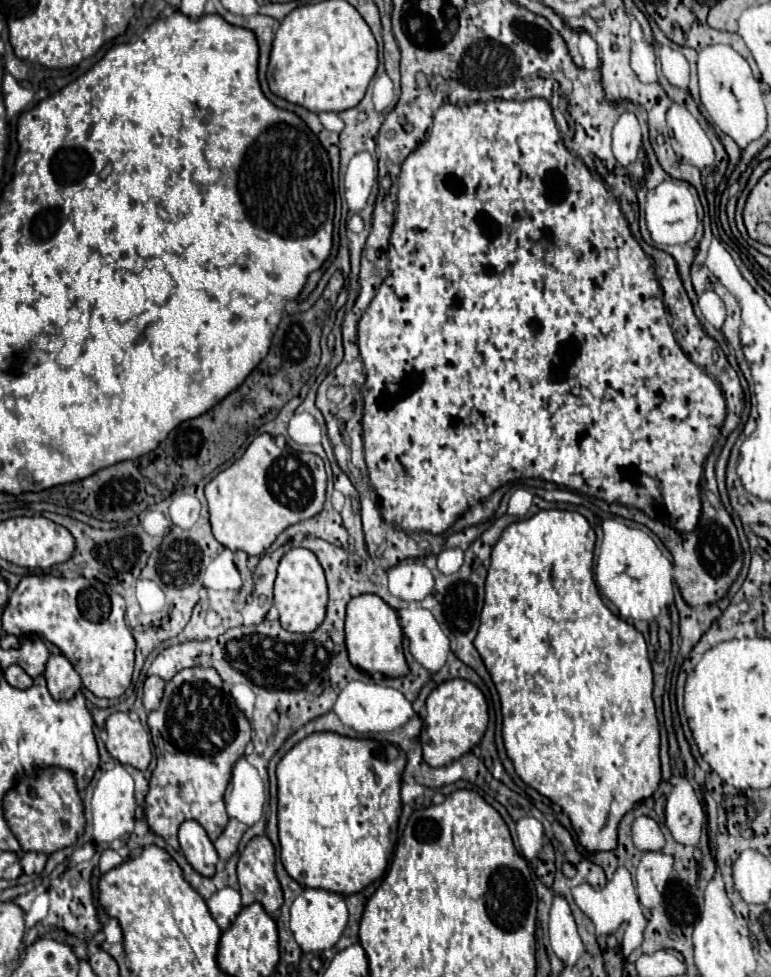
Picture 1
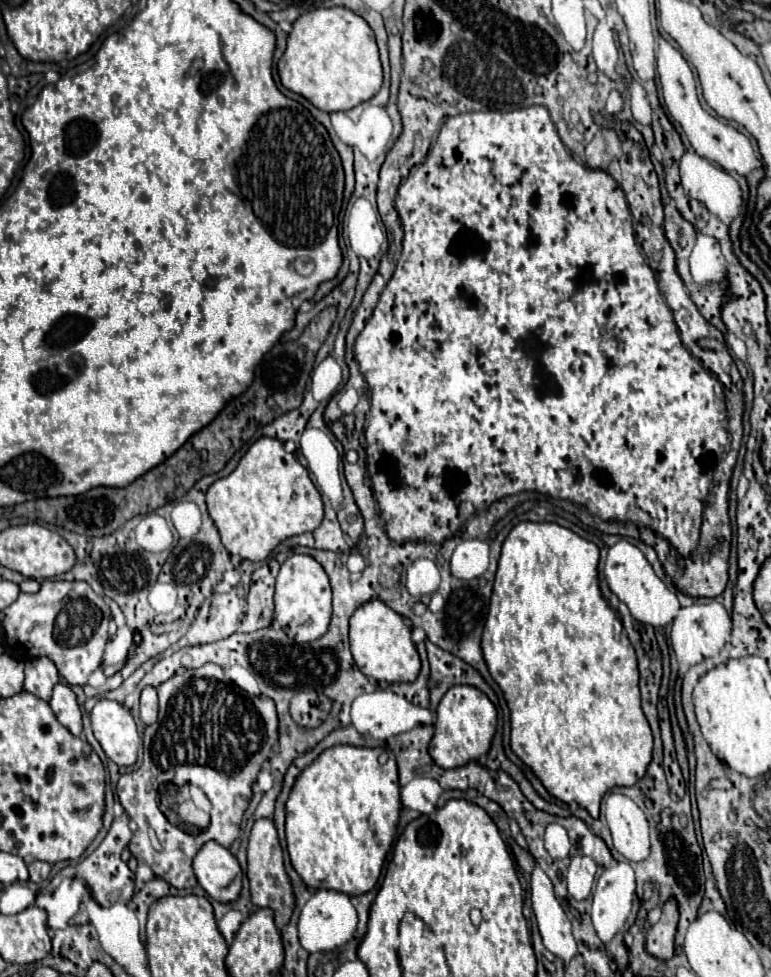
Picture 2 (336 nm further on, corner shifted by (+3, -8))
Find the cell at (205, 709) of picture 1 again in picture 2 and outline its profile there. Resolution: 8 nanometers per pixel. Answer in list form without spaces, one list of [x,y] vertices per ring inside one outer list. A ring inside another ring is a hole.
[[[203,664],[197,670],[187,670],[181,674],[175,674],[171,680],[163,682],[157,688],[159,694],[159,718],[155,724],[147,726],[143,732],[143,766],[135,772],[127,772],[119,778],[117,784],[117,796],[121,800],[121,806],[129,814],[129,818],[137,824],[135,836],[129,844],[129,850],[133,856],[137,856],[139,862],[147,864],[153,874],[165,882],[169,882],[175,888],[193,888],[197,886],[197,878],[193,874],[191,862],[197,850],[209,842],[215,840],[223,848],[229,848],[231,842],[239,836],[243,814],[251,800],[251,786],[263,766],[263,758],[267,760],[271,754],[273,744],[277,742],[277,716],[275,716],[275,704],[273,700],[261,696],[251,698],[241,688],[237,688],[231,680],[225,678],[223,668],[217,664]],[[159,784],[199,784],[203,792],[207,792],[207,798],[211,800],[211,824],[199,832],[189,834],[181,828],[175,828],[163,812],[159,812],[159,804],[155,804],[155,792],[159,792]]]

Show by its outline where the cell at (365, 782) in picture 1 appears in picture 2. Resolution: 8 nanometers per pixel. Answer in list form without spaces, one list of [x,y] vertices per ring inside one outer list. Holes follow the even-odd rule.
[[[331,746],[323,750],[295,778],[295,784],[285,804],[285,838],[291,866],[309,888],[325,888],[343,892],[347,896],[357,896],[369,892],[377,884],[385,856],[391,850],[395,838],[401,812],[397,762],[395,756],[389,754],[389,760],[381,764],[381,752],[385,752],[385,748]]]

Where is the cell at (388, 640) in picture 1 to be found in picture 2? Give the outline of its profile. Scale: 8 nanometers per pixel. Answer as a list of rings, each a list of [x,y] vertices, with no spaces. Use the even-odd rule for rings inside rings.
[[[371,600],[355,610],[355,614],[351,616],[349,644],[351,644],[351,654],[359,670],[367,678],[377,680],[377,682],[385,680],[389,684],[415,682],[421,668],[421,660],[411,640],[411,630],[405,626],[403,618],[381,600]]]

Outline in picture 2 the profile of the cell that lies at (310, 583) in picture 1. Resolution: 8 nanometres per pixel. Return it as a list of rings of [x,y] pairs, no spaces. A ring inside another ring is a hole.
[[[293,554],[281,564],[275,584],[275,618],[295,642],[311,642],[327,632],[331,620],[331,586],[323,566],[311,556]]]

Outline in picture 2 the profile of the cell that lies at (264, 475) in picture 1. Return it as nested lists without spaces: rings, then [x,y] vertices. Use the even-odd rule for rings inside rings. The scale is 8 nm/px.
[[[263,436],[257,442],[253,442],[233,472],[225,478],[219,478],[217,482],[209,486],[207,510],[221,534],[223,546],[231,554],[237,554],[251,562],[265,560],[273,552],[273,548],[285,538],[295,536],[295,534],[313,532],[323,522],[321,492],[311,482],[307,468],[303,468],[293,454],[285,452],[283,442],[279,442],[277,438],[269,438],[269,436]]]

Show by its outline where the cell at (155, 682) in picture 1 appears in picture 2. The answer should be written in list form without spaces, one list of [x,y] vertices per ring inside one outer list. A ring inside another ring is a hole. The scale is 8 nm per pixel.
[[[147,686],[141,692],[141,722],[153,724],[157,720],[157,692],[155,688]]]

